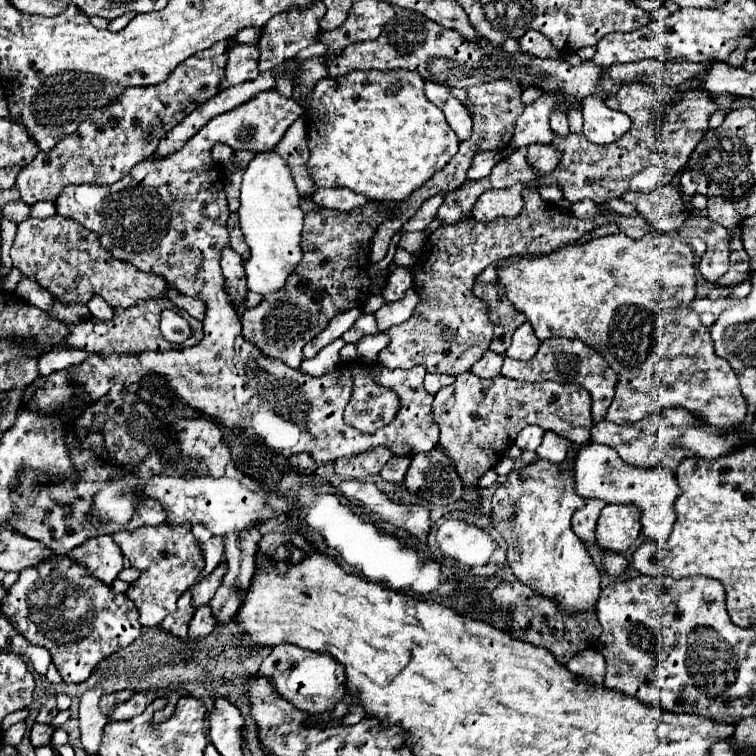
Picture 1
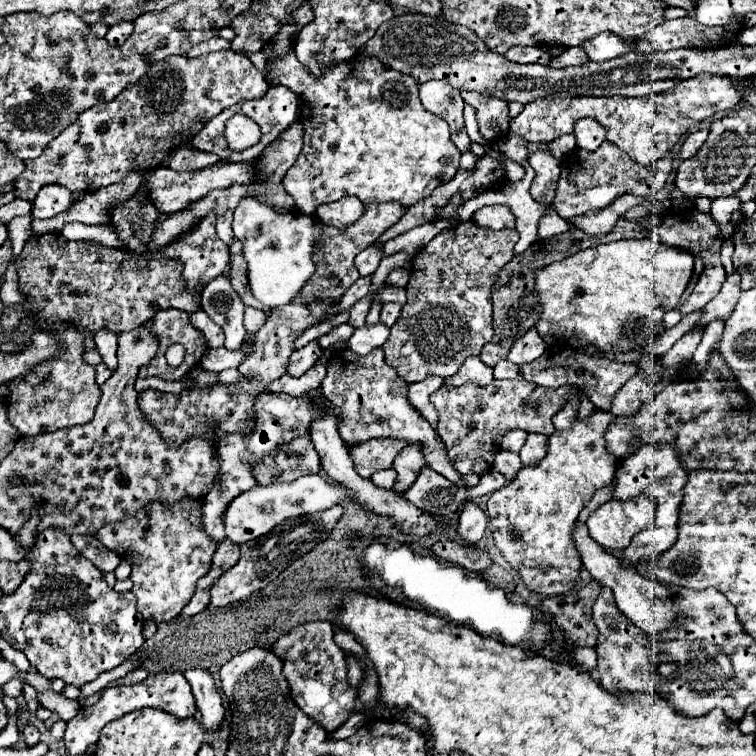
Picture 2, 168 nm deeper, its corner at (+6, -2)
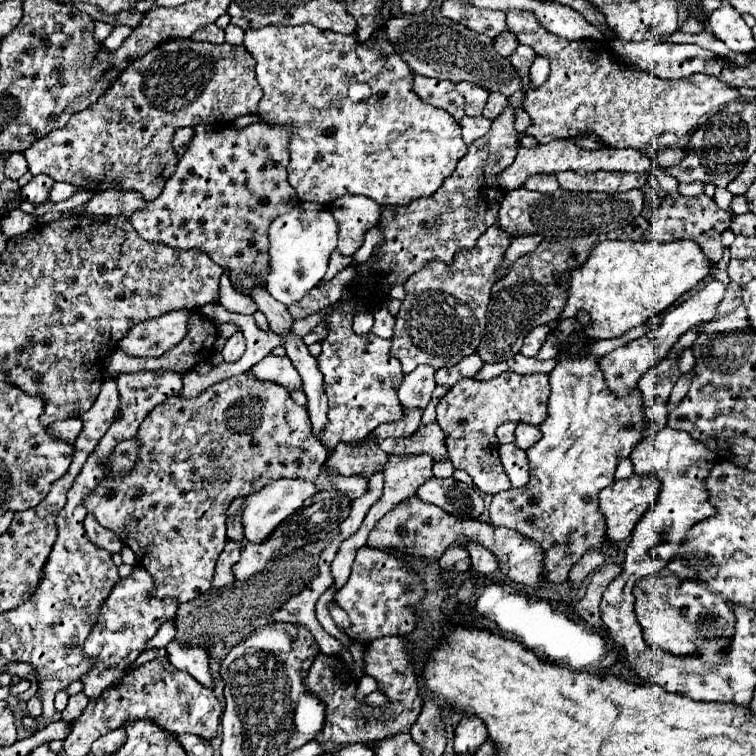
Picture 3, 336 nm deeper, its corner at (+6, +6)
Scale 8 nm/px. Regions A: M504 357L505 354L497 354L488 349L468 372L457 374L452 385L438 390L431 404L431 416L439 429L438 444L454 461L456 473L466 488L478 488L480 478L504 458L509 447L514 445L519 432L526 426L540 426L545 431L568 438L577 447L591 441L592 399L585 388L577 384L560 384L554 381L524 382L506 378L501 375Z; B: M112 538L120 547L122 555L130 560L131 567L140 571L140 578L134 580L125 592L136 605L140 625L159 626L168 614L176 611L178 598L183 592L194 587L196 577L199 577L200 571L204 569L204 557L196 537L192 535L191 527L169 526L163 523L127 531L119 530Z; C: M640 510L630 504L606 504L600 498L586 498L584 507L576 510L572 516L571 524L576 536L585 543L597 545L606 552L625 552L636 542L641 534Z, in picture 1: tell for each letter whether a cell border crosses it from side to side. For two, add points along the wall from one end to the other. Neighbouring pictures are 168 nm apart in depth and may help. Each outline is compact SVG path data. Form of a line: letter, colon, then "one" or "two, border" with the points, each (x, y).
A: two, border (468, 371), (472, 371), (477, 376), (484, 378), (500, 375)
B: one
C: two, border (606, 504), (600, 510), (595, 523), (594, 543)

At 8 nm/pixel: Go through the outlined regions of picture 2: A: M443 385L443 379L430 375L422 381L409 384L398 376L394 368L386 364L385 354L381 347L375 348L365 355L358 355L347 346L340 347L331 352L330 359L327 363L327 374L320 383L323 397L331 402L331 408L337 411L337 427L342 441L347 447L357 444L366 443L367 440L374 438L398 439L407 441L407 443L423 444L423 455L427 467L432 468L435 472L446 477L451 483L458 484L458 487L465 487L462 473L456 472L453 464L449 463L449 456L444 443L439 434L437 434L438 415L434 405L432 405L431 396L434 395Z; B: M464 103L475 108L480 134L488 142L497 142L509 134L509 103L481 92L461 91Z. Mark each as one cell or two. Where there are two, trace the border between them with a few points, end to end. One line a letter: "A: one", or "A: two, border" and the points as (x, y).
A: two, border (409, 385), (406, 392), (407, 400), (436, 431)
B: one

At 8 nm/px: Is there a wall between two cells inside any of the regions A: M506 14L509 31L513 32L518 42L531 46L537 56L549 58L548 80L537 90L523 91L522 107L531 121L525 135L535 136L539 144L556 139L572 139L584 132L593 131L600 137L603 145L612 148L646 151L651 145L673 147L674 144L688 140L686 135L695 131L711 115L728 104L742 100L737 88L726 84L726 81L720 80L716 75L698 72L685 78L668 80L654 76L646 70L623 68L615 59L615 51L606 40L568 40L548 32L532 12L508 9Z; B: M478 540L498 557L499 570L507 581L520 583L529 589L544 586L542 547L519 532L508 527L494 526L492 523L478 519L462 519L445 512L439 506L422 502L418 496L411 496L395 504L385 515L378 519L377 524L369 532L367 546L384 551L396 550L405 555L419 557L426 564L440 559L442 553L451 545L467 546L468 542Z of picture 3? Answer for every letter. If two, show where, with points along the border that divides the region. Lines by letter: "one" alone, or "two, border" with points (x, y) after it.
A: one
B: one

